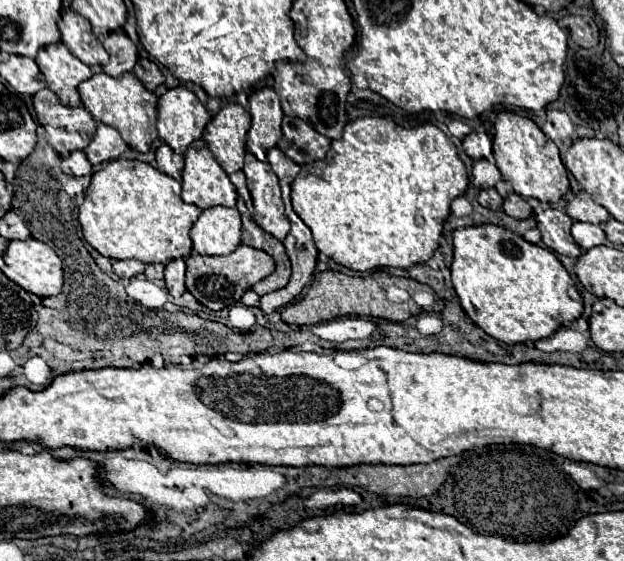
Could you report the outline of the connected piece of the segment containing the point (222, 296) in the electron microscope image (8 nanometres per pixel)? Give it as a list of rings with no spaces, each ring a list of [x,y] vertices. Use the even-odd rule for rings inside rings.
[[[240,245],[226,257],[202,257],[192,253],[186,261],[186,289],[198,299],[198,303],[206,305],[212,311],[222,311],[224,307],[236,305],[242,299],[244,291],[248,291],[260,279],[268,277],[274,267],[274,259],[268,253],[246,245]]]

